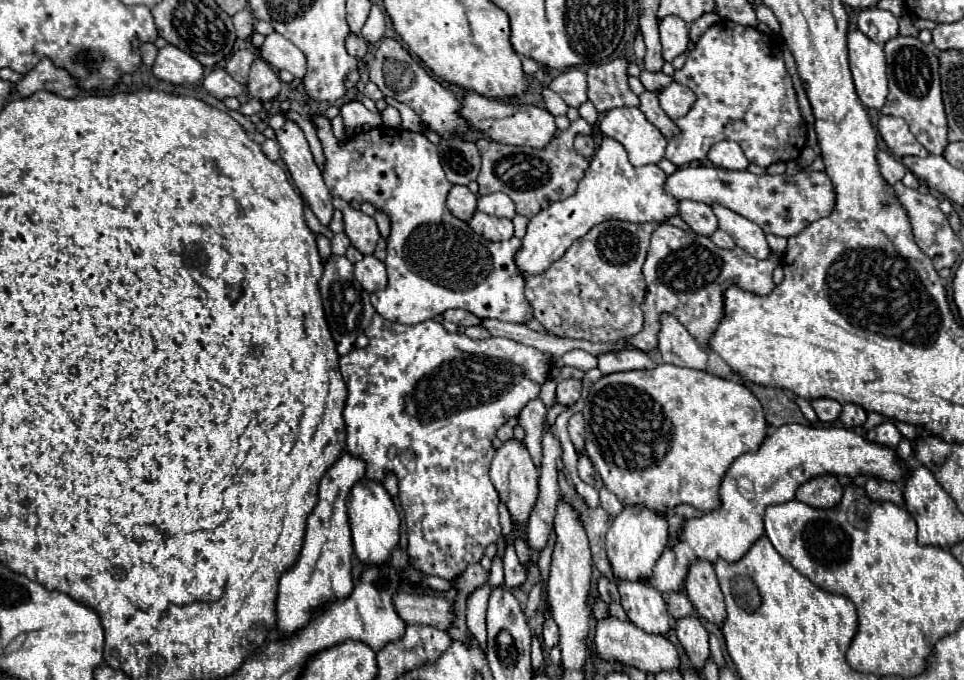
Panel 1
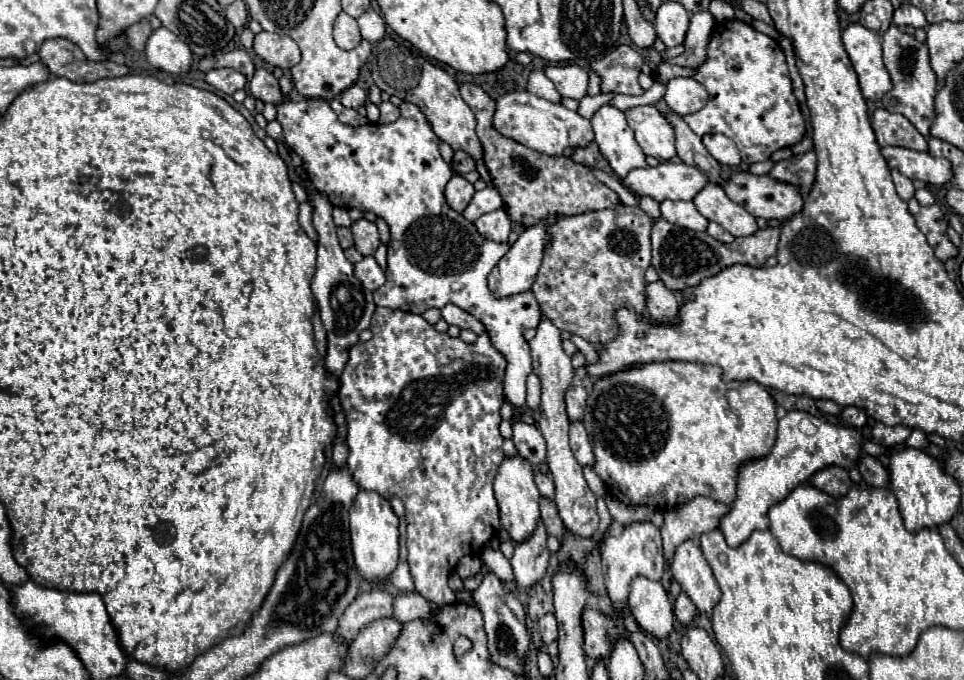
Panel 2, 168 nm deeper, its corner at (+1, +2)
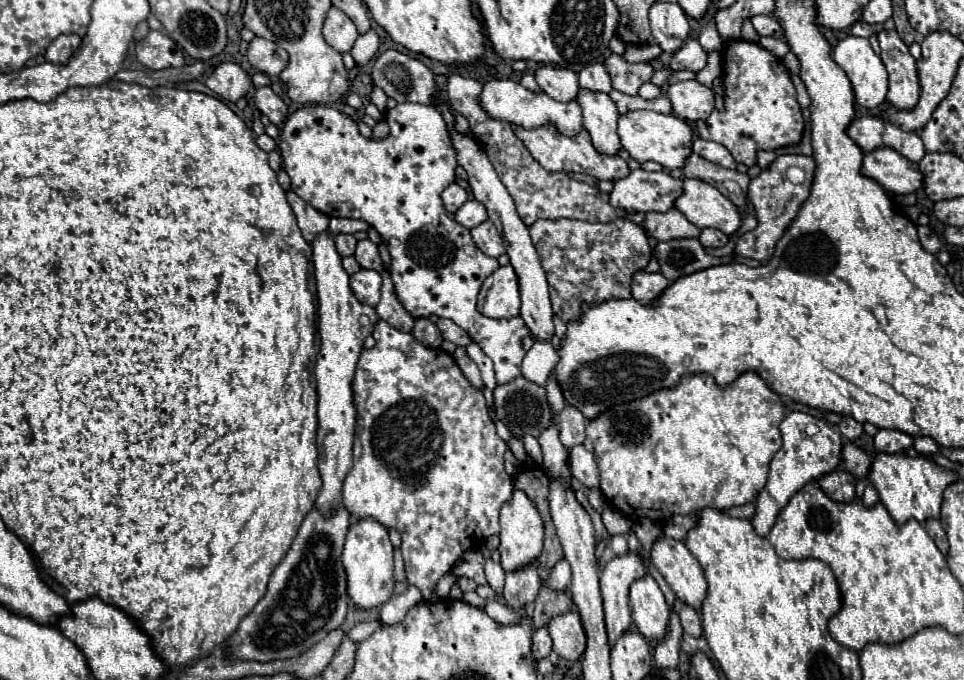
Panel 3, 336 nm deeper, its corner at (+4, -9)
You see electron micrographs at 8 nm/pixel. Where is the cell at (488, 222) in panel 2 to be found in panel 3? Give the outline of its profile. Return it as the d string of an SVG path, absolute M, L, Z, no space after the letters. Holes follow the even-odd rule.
M485 221L477 227L471 229L471 237L475 241L475 245L489 257L499 257L501 253L505 253L505 247L503 247L503 239L501 235L497 233L495 225L491 221Z

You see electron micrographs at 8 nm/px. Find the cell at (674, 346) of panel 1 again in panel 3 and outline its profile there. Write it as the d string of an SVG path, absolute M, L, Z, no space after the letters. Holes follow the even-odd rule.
M639 271L633 277L633 299L641 301L641 305L649 305L649 301L655 301L661 297L661 293L669 287L669 281L661 273L645 273Z

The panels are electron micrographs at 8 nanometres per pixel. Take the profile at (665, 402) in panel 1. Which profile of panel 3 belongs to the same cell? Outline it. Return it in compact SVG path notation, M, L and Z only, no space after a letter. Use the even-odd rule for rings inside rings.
M743 373L739 379L735 379L731 385L727 385L725 389L717 387L715 381L707 375L683 375L681 381L677 383L677 387L673 389L661 389L655 391L647 397L629 401L629 403L621 403L621 405L613 405L609 407L605 413L599 413L595 419L587 421L587 429L585 435L593 437L593 455L595 461L599 465L599 489L603 491L609 507L617 509L619 513L623 513L627 519L631 521L641 521L641 519L651 519L651 521L659 521L659 519L669 519L671 515L687 515L687 513L695 513L701 511L705 507L713 507L713 509L729 509L729 507L737 507L737 505L745 505L751 503L757 493L765 487L767 483L767 475L769 475L769 463L773 459L773 455L779 451L781 447L781 433L779 433L779 423L783 421L785 413L783 413L783 405L779 403L779 395L773 393L767 383L757 375L757 373Z

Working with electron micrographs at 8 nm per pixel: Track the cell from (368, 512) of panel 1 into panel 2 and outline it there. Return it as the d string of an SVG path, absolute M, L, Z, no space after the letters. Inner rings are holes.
M360 490L350 508L350 538L354 564L368 582L386 580L398 564L398 518L386 498L376 492Z

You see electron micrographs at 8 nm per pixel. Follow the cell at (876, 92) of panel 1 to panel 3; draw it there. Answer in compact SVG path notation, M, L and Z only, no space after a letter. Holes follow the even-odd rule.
M847 35L833 49L835 63L853 83L855 101L865 109L879 107L889 91L889 75L881 57L863 37Z

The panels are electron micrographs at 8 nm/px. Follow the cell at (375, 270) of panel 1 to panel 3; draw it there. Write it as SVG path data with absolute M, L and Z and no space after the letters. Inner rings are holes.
M361 269L351 275L351 289L361 303L375 307L381 295L381 275L371 269Z

